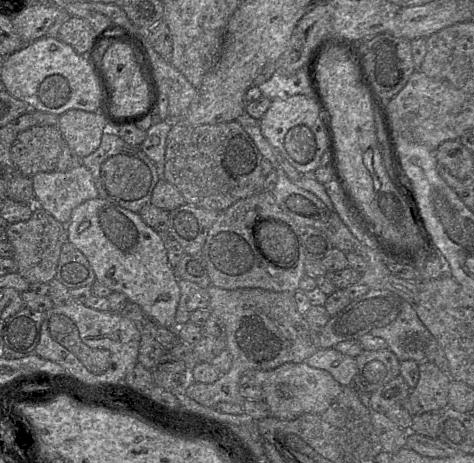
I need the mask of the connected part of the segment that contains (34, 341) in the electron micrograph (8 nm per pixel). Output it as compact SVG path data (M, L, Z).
M23 307L9 317L1 332L1 345L20 353L35 354L39 342L43 313Z

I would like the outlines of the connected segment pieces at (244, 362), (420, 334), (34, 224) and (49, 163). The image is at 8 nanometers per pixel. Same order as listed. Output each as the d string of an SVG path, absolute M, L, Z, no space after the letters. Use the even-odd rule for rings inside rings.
M210 285L207 288L210 297L211 314L219 317L226 330L226 349L232 359L231 368L213 383L188 382L186 395L197 403L214 407L220 402L242 404L245 399L238 391L238 382L246 371L271 370L285 363L305 362L320 348L319 333L312 330L304 315L297 310L294 293L274 292L259 288L227 290Z
M402 301L396 319L384 327L373 328L370 334L385 340L387 348L400 362L413 360L422 363L426 360L426 346L432 335L420 321L415 310Z
M36 205L30 219L9 224L6 235L13 246L17 273L28 283L49 283L55 278L62 246L68 240L66 225Z
M34 126L21 132L11 147L11 159L15 170L29 178L37 173L56 171L63 145L62 134L55 126Z

